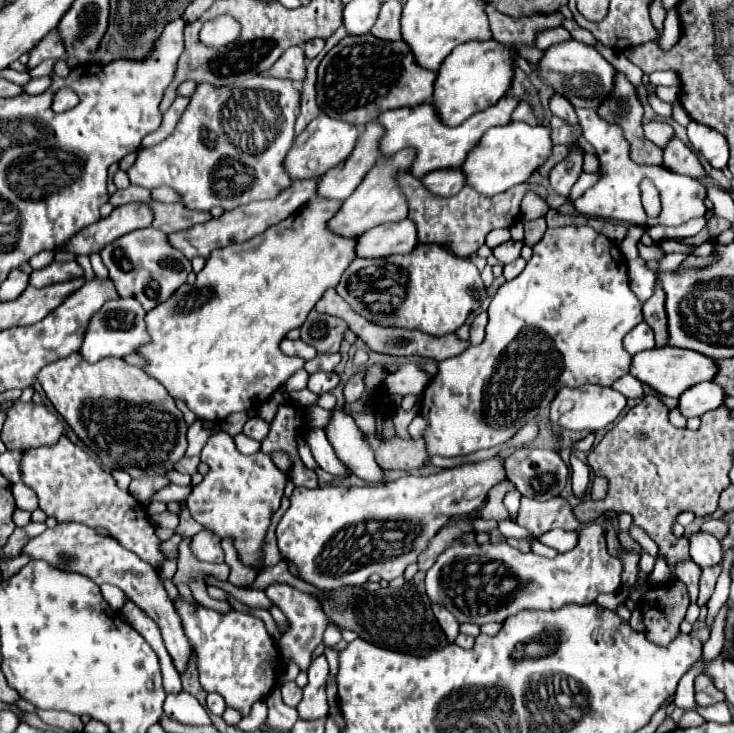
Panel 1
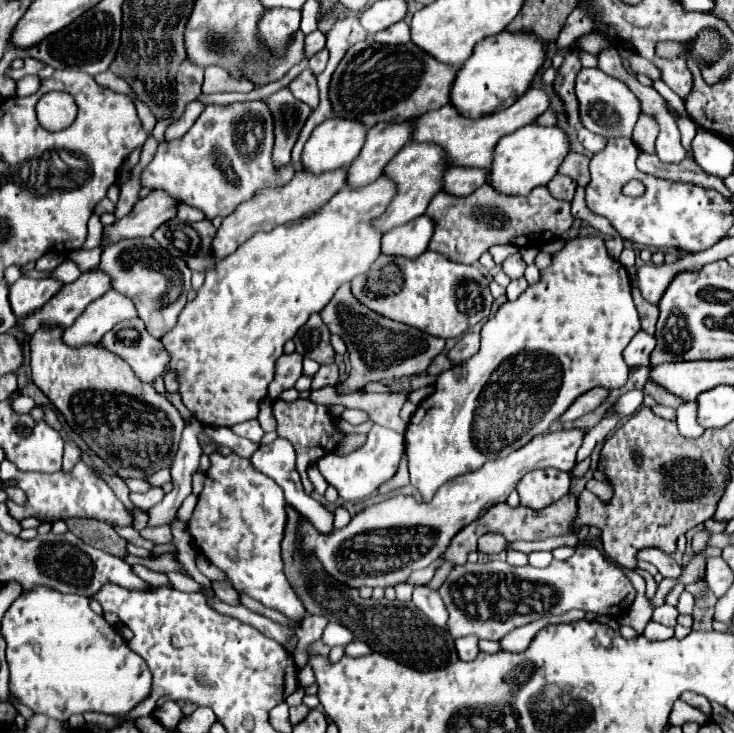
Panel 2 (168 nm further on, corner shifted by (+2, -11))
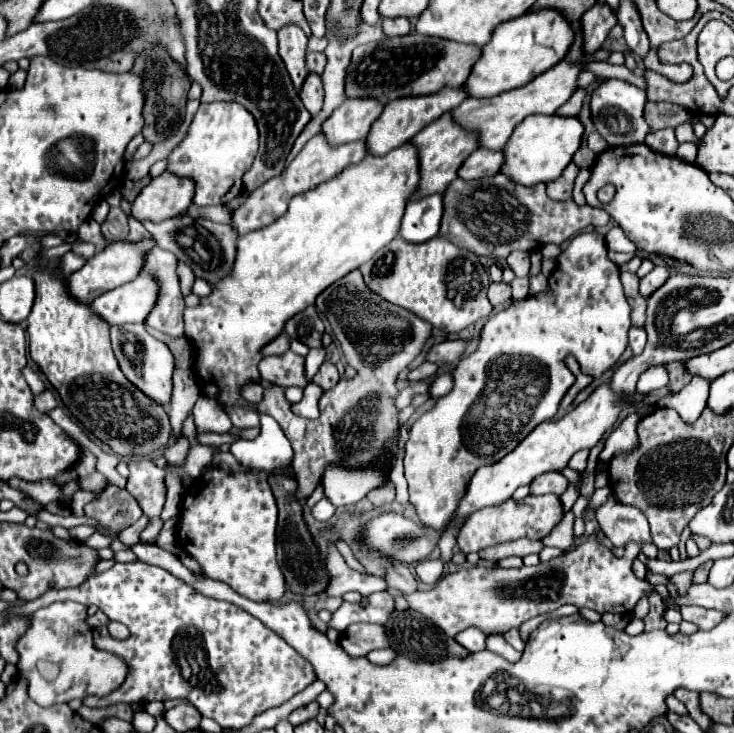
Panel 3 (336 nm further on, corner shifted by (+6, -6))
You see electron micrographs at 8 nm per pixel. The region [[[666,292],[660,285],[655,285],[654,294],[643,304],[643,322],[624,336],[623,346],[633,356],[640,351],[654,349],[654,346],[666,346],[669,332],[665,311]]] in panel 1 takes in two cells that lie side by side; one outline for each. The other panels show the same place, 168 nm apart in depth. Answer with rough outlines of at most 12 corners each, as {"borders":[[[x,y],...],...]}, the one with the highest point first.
{"borders":[[[655,285],[643,304],[643,322],[655,336],[655,346],[666,346],[669,332],[666,292]],[[641,322],[624,336],[633,356],[654,349],[652,328]]]}

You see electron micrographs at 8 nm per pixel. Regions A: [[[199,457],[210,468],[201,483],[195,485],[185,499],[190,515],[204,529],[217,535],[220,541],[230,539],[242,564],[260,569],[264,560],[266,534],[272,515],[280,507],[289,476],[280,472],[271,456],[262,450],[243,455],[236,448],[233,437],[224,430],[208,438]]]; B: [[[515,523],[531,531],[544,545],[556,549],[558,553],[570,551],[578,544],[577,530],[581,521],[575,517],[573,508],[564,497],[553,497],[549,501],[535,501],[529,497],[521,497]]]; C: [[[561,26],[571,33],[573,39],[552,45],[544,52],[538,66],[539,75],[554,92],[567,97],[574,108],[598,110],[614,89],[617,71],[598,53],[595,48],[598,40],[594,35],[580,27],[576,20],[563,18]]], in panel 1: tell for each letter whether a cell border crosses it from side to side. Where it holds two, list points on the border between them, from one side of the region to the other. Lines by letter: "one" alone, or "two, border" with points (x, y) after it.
A: one
B: two, border (576, 531), (557, 527), (551, 528), (538, 537)
C: two, border (573, 38), (584, 42), (594, 47)

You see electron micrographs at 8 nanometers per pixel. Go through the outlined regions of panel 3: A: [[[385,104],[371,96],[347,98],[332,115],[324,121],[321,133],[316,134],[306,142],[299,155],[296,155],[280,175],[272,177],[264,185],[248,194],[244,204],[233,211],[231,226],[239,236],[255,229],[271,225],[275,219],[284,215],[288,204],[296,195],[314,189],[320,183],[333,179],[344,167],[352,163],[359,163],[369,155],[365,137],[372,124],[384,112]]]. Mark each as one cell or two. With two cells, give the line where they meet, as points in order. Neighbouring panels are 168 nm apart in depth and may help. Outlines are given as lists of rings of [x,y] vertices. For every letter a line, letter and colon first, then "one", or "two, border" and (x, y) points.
A: two, border (321, 131), (334, 145), (355, 141), (360, 138), (364, 139)

